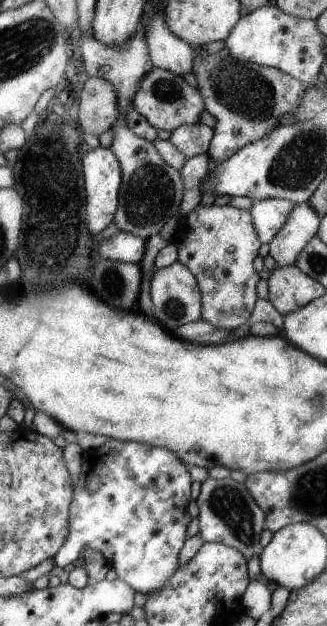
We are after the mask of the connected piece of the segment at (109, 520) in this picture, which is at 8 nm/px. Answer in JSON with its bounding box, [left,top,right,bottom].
[53,439,191,596]

